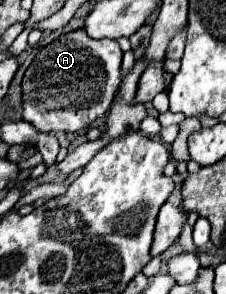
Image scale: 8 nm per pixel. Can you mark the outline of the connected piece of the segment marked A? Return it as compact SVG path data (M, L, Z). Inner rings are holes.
M84 28L72 30L58 40L44 46L32 64L28 66L24 80L22 80L22 98L24 98L24 114L22 118L30 122L38 132L50 132L50 130L64 130L64 132L76 132L88 128L94 120L102 118L106 110L110 108L114 94L122 82L122 50L116 40L104 38L94 40L86 34Z

